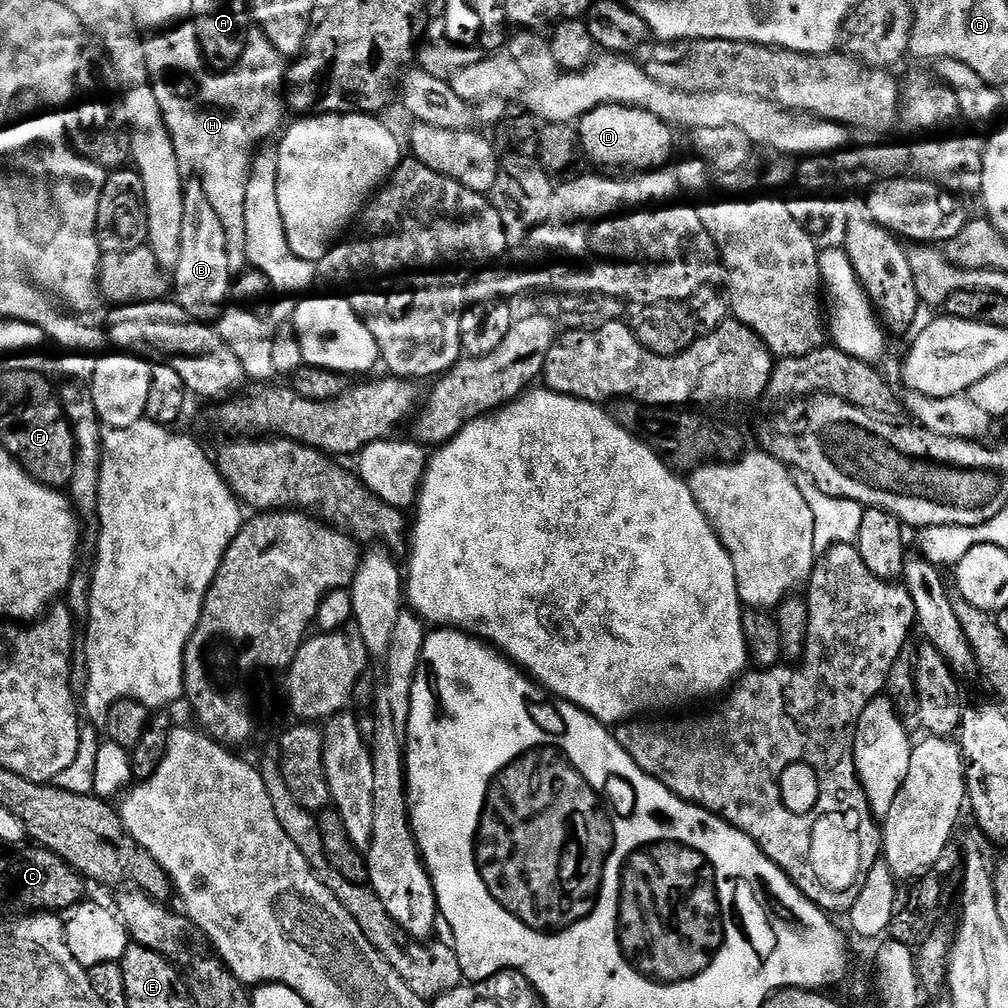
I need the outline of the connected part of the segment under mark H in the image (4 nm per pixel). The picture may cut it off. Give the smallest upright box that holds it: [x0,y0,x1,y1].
[147,23,286,270]

